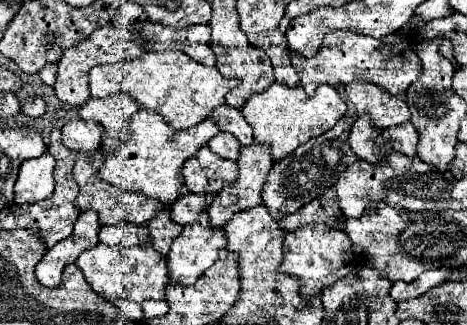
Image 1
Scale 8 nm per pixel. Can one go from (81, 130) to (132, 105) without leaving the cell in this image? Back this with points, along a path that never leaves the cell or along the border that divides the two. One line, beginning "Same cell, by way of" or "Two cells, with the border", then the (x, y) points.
Two cells, with the border (79, 117), (82, 117), (84, 120), (87, 121), (100, 123), (104, 127), (103, 142), (101, 143), (101, 148)

